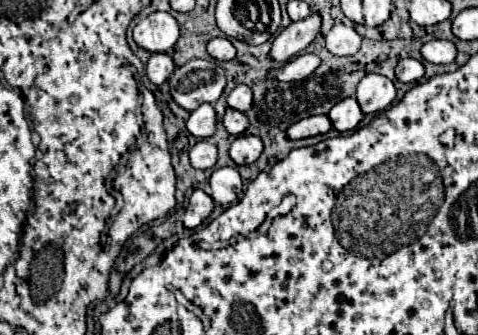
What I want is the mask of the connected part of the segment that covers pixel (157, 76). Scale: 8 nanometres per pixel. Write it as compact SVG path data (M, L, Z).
M152 54L146 64L146 76L156 86L162 86L170 78L172 70L174 70L174 62L168 54Z

